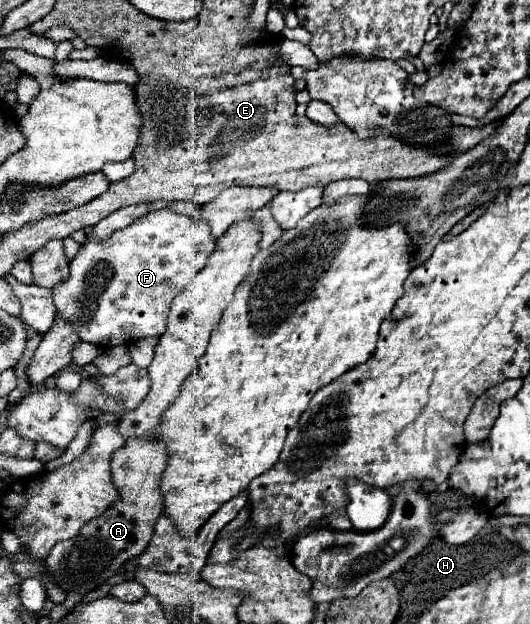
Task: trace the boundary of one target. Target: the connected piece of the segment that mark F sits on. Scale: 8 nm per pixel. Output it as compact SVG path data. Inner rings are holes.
M169 209L147 213L107 241L81 245L71 275L53 289L57 317L65 319L81 341L115 347L143 337L161 337L171 301L197 277L213 253L209 227Z

